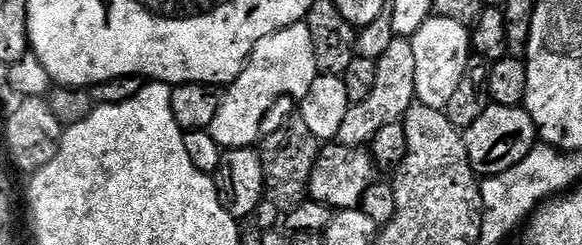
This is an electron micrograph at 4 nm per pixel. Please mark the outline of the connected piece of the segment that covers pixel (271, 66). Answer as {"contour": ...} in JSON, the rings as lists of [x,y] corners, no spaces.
{"contour":[[[307,21],[295,22],[270,36],[258,40],[254,52],[248,57],[244,71],[227,87],[221,97],[218,116],[208,126],[208,134],[224,150],[255,147],[261,141],[260,125],[279,98],[304,99],[318,77],[314,40]]]}

